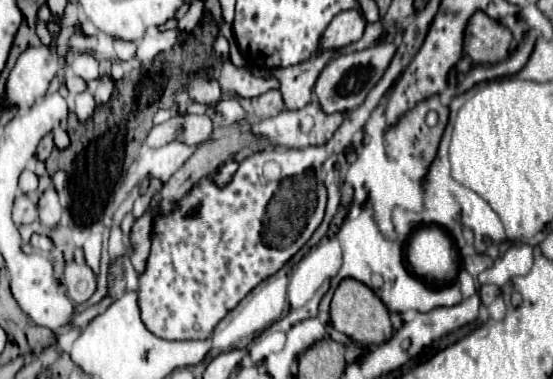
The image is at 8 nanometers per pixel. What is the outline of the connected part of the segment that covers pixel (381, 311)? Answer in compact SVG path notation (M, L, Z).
M343 279L339 283L331 301L331 325L365 347L377 347L379 343L385 343L387 339L391 339L393 335L389 311L383 305L383 301L367 285L355 279Z

